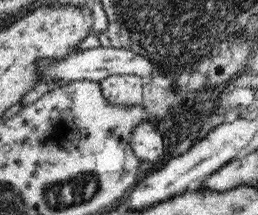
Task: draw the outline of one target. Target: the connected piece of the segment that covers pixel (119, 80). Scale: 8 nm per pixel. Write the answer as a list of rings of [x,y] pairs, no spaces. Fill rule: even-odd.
[[[136,75],[112,76],[99,83],[104,100],[113,107],[138,107],[142,103],[142,79]]]

